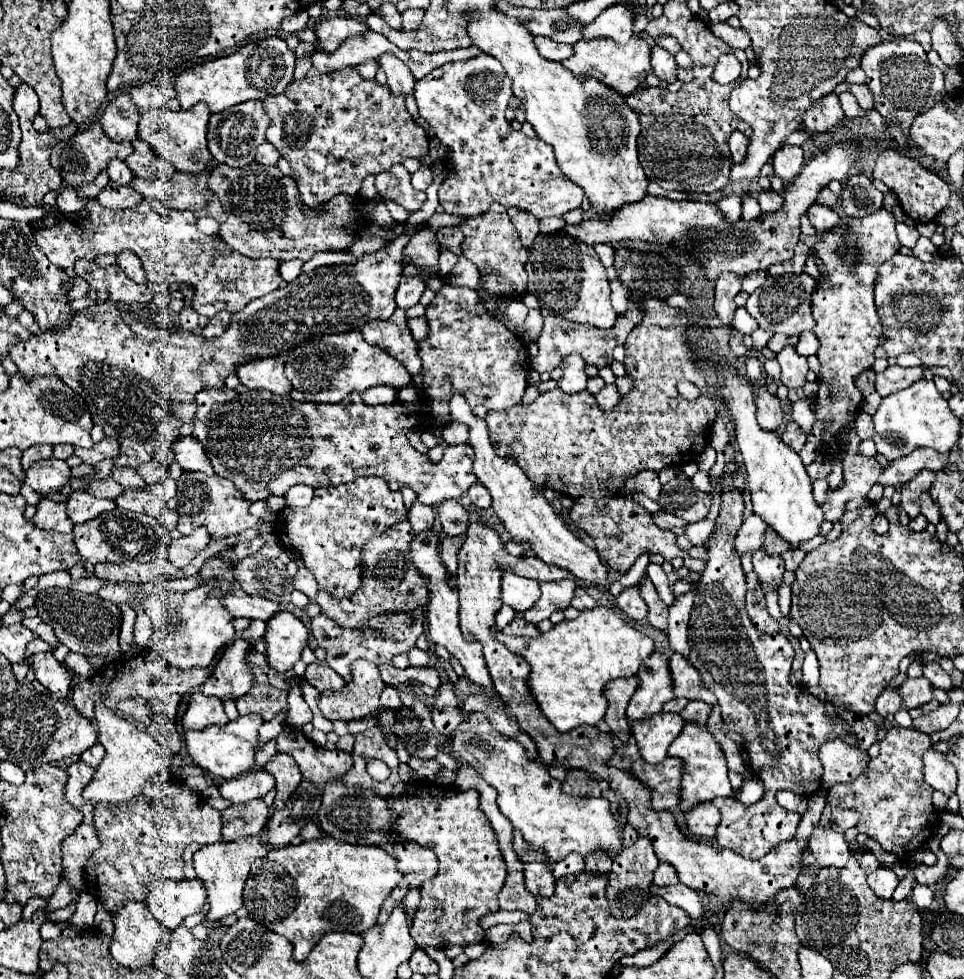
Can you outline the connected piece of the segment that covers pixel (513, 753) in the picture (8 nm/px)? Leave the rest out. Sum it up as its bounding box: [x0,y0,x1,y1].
[453,713,621,865]

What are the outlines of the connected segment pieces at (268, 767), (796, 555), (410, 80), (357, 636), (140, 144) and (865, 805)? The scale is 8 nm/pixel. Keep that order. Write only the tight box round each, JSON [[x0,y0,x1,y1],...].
[[263,753,301,809],[781,549,806,572],[377,53,415,95],[311,609,425,683],[125,139,175,179],[827,727,939,857]]

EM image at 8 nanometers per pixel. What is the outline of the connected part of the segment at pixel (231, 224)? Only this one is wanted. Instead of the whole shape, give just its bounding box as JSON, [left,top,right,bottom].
[209,163,367,261]

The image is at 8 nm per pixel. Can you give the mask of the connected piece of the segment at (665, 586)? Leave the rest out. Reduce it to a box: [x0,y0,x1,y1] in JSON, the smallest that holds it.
[647,563,675,605]

